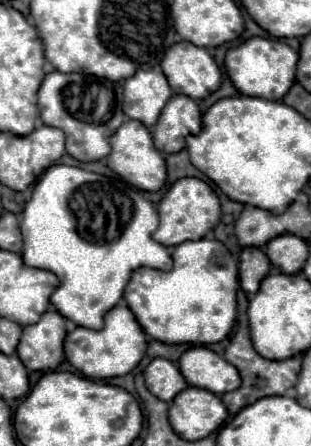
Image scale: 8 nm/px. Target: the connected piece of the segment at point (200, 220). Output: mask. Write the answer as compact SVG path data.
M183 177L175 181L165 193L165 197L159 201L157 211L159 211L159 227L153 233L153 239L165 247L179 245L183 241L203 239L207 231L211 231L221 219L221 207L219 207L217 193L213 191L211 185L195 177Z

